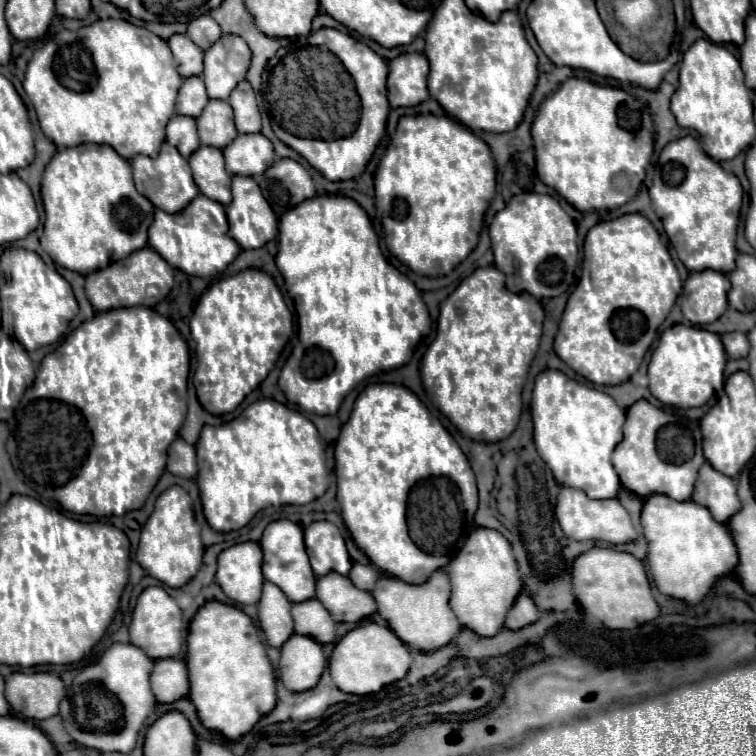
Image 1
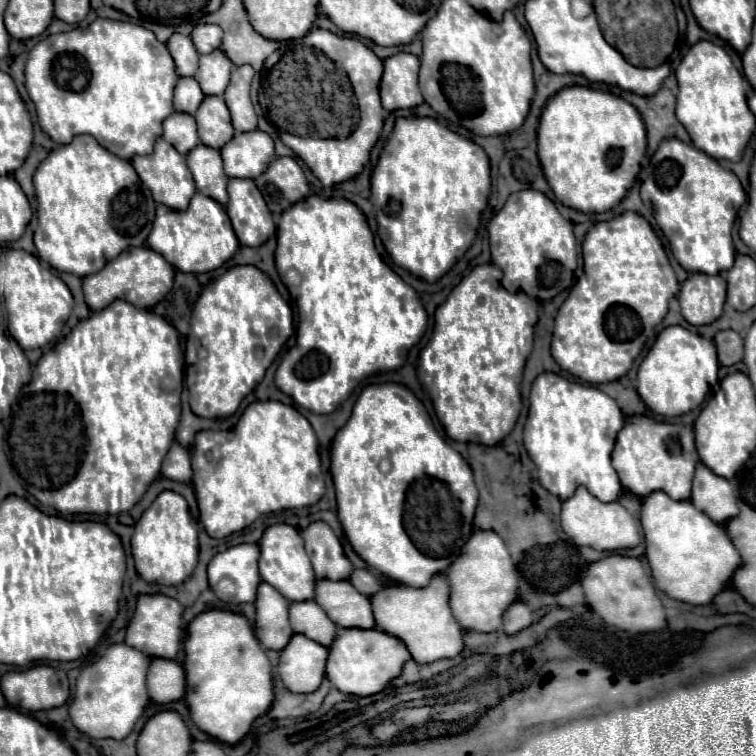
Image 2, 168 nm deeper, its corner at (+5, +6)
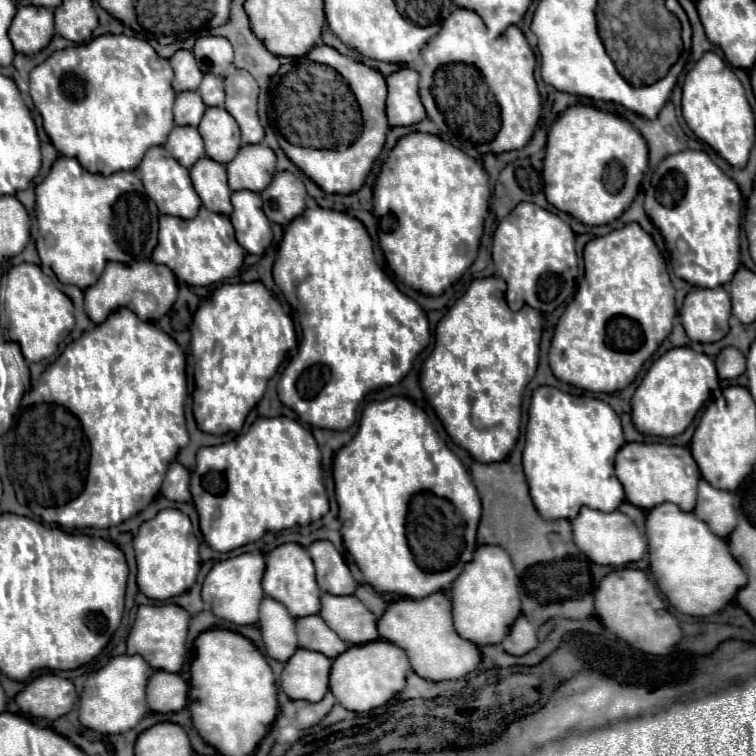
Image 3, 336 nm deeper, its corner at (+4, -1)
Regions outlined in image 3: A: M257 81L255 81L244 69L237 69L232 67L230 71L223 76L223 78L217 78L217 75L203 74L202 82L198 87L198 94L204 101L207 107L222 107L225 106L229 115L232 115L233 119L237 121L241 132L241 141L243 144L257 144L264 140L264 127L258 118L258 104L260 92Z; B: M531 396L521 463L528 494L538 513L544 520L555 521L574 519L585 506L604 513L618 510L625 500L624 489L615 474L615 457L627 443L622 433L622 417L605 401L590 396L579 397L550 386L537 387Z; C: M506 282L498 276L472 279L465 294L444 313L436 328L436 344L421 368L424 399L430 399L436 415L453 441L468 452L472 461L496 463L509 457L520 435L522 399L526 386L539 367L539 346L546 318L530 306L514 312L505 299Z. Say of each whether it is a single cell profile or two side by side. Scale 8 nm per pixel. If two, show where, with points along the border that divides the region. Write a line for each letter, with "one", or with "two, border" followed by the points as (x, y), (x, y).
A: two, border (223, 78), (224, 92), (225, 105)
B: one
C: one

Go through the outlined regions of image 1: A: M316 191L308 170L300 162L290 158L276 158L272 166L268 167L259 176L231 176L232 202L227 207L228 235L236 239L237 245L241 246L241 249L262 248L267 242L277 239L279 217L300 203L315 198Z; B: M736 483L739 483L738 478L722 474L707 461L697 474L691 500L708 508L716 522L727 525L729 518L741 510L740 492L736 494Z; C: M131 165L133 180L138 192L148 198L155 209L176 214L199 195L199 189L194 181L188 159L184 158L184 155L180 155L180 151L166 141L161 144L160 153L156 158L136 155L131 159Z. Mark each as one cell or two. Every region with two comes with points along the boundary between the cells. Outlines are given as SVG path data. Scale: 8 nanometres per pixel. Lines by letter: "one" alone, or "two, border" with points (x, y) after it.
A: two, border (253, 177), (261, 190), (261, 194), (278, 217)
B: one
C: one

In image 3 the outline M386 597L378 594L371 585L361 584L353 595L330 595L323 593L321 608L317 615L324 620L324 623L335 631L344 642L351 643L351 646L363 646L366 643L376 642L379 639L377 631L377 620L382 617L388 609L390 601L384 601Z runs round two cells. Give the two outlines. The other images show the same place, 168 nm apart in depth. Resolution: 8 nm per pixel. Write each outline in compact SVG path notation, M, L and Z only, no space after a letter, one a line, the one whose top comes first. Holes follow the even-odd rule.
M368 584L359 585L353 595L360 599L360 601L364 603L364 606L366 606L370 612L374 613L374 616L378 619L382 617L390 604L390 601L384 601L384 599L386 599L384 595L378 594L378 592Z
M323 593L317 615L351 646L363 646L379 639L378 618L354 595Z

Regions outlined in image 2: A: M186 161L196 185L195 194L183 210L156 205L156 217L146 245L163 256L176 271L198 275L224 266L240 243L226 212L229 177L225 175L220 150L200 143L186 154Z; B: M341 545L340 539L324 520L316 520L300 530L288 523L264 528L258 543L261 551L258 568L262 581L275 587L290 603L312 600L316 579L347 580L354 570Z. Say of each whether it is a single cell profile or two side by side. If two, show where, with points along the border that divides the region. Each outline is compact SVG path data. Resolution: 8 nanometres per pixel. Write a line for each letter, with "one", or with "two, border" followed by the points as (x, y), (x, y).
A: two, border (196, 191), (209, 195), (225, 206)
B: two, border (299, 530), (304, 550), (310, 560), (316, 578)

